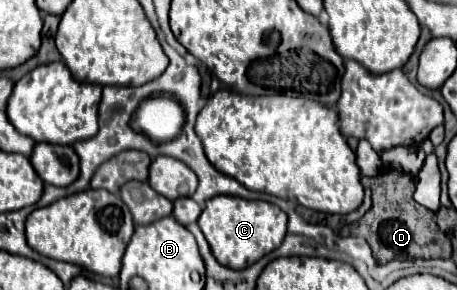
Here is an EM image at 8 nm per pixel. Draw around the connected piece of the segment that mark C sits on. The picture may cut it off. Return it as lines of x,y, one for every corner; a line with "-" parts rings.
219,195
205,203
199,227
211,247
213,257
231,269
245,269
253,261
277,249
287,233
287,215
267,201
247,201
241,197

